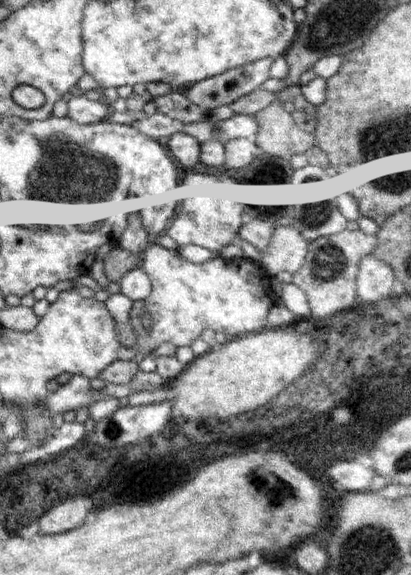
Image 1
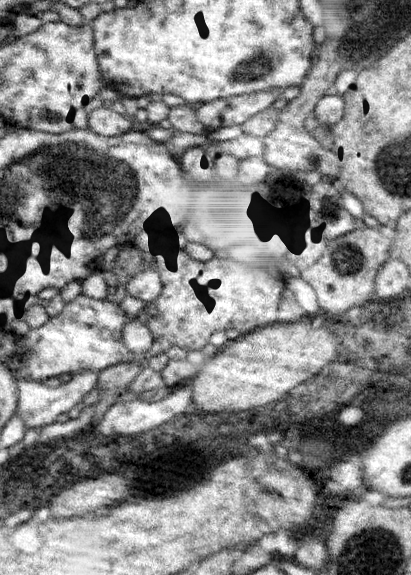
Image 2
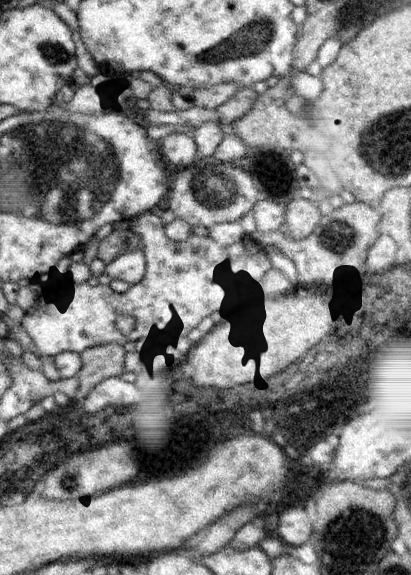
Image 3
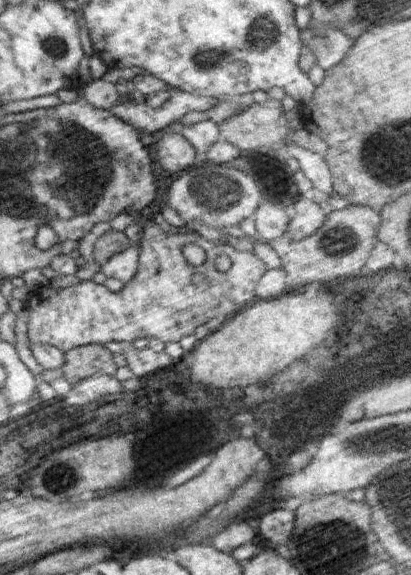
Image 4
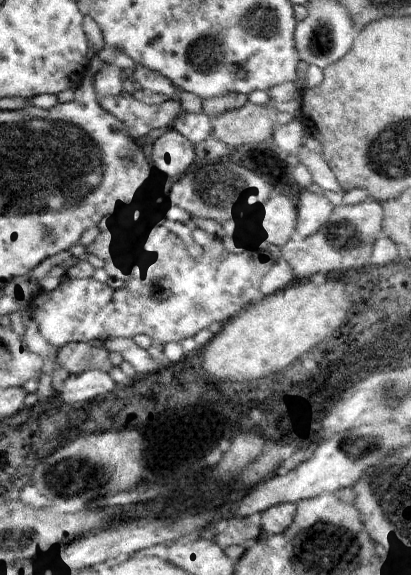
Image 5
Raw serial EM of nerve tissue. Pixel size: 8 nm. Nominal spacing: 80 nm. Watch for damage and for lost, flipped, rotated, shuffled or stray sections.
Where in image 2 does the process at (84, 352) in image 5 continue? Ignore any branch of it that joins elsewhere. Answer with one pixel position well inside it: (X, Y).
(113, 382)

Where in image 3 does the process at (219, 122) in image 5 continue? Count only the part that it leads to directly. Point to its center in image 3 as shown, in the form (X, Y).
(269, 125)

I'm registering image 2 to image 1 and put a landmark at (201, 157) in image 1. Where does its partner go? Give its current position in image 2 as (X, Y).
(217, 172)

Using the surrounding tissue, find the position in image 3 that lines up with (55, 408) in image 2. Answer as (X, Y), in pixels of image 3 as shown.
(42, 392)

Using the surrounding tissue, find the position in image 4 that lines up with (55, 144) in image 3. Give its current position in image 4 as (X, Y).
(54, 143)

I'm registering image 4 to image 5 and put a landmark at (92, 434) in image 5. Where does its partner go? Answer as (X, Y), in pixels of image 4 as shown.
(92, 434)

